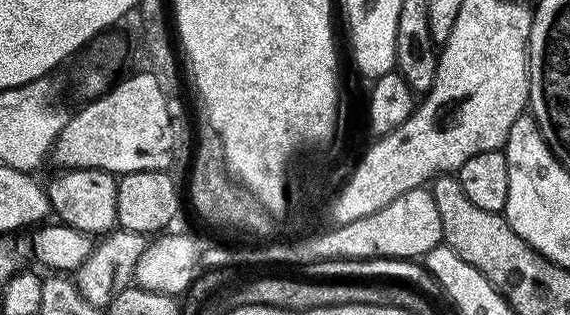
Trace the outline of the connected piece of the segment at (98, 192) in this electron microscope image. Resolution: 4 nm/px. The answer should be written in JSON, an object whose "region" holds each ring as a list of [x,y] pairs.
{"region":[[[69,168],[57,171],[52,181],[47,181],[48,206],[55,219],[93,238],[103,237],[117,227],[118,186],[117,177],[97,168]]]}

